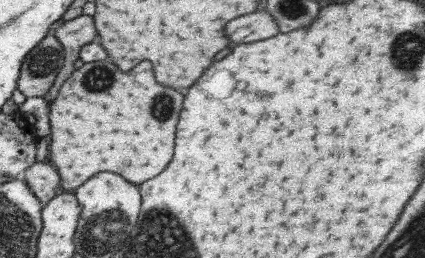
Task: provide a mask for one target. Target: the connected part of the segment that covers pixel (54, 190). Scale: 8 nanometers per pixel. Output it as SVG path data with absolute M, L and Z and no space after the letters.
M50 160L33 164L23 175L26 182L32 186L34 194L41 199L44 205L52 201L61 193L60 174L54 166L50 166Z

